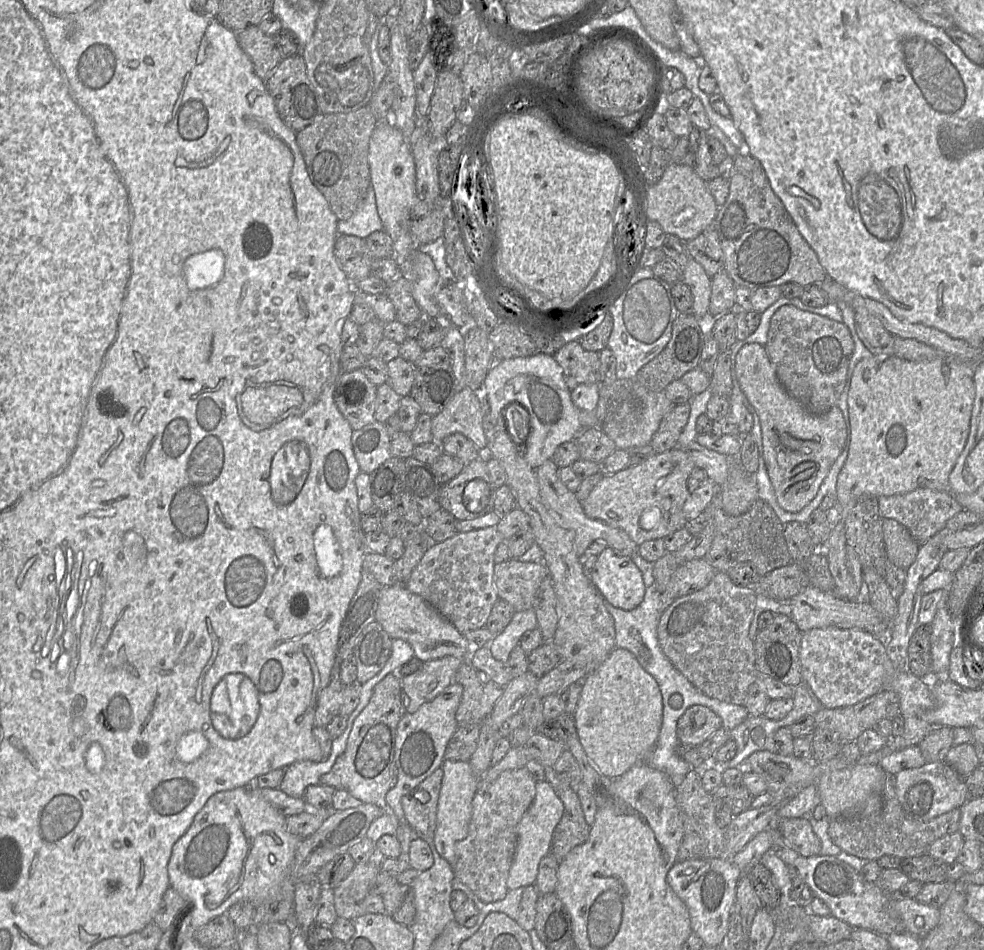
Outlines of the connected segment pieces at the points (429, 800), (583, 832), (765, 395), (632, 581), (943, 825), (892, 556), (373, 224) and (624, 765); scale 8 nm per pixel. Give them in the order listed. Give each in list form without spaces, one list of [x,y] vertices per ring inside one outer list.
[[[439,767],[401,800],[407,822],[422,839],[434,839],[443,775]]]
[[[544,767],[546,779],[563,803],[563,815],[556,825],[550,847],[550,854],[560,864],[575,847],[589,838],[590,827],[586,823],[575,789],[563,782],[553,767]]]
[[[751,343],[740,349],[735,359],[735,372],[745,398],[754,407],[760,420],[762,456],[776,500],[783,510],[789,513],[797,513],[815,498],[831,466],[844,449],[847,429],[843,414],[838,406],[832,407],[828,412],[820,416],[809,413],[784,389],[765,347],[761,344]]]
[[[606,547],[597,558],[589,572],[589,578],[603,598],[612,606],[622,610],[633,610],[643,600],[646,586],[641,571],[630,557],[623,556]]]
[[[886,773],[880,811],[832,819],[828,828],[831,841],[842,851],[862,859],[876,861],[885,855],[905,859],[927,854],[934,841],[959,830],[961,808],[954,808],[929,821],[916,820],[903,810],[896,795],[895,783],[895,775]]]
[[[892,519],[882,521],[886,558],[895,566],[907,570],[916,560],[920,544],[908,529]]]
[[[370,184],[363,203],[354,215],[347,220],[338,221],[337,232],[365,239],[372,233],[382,230],[383,223],[378,215],[374,189]]]
[[[615,647],[608,657],[582,681],[573,714],[578,739],[591,764],[604,776],[617,778],[640,763],[643,754],[655,745],[662,726],[662,694],[655,679],[626,649]]]

